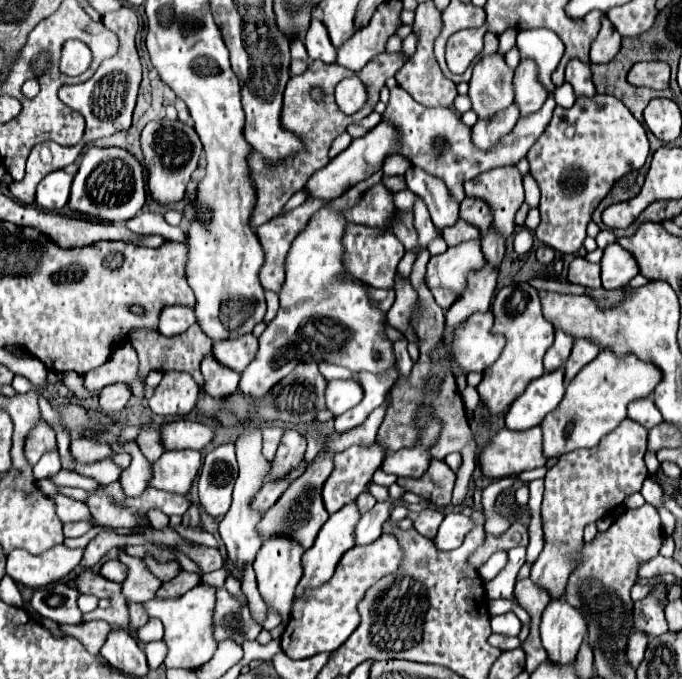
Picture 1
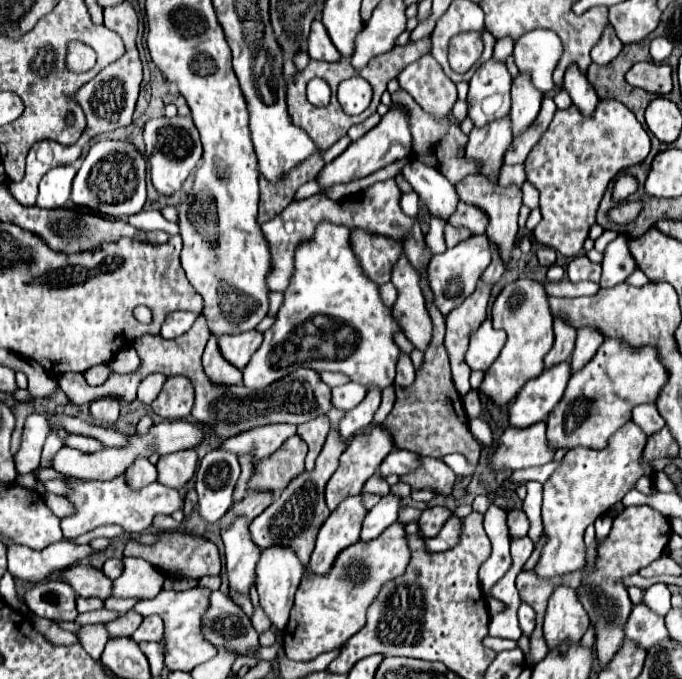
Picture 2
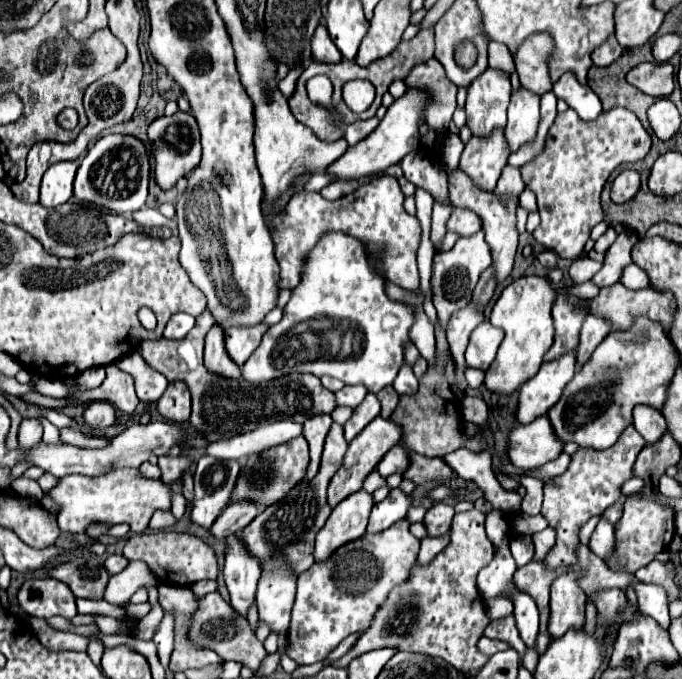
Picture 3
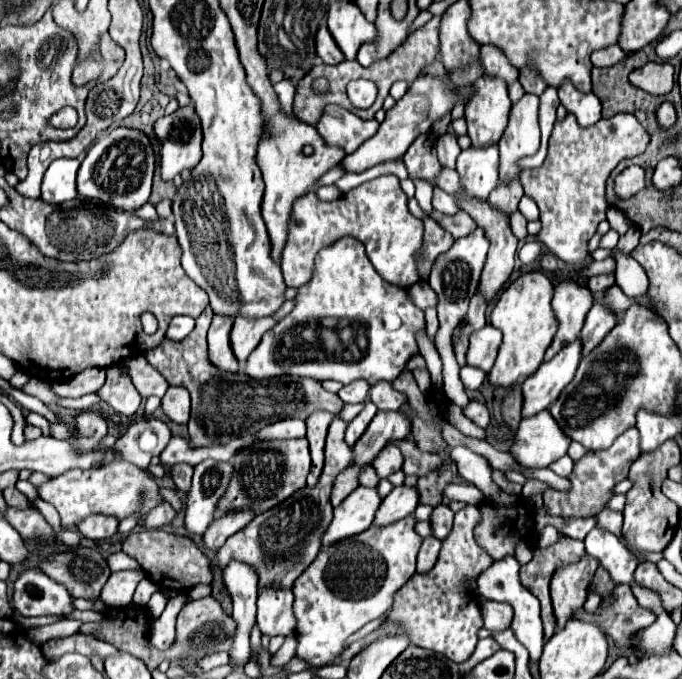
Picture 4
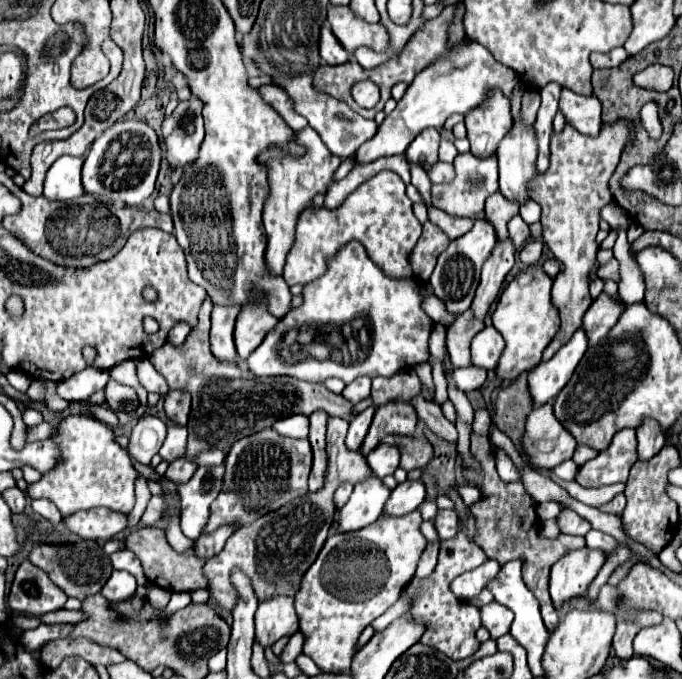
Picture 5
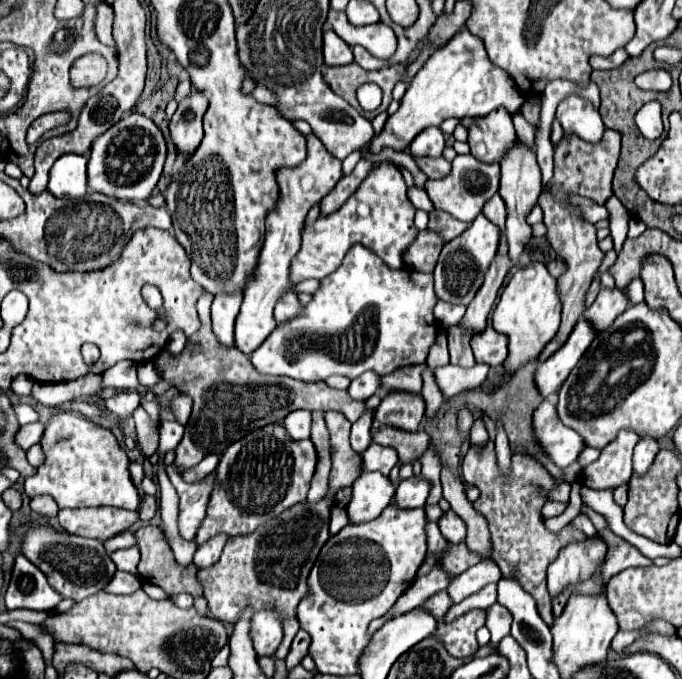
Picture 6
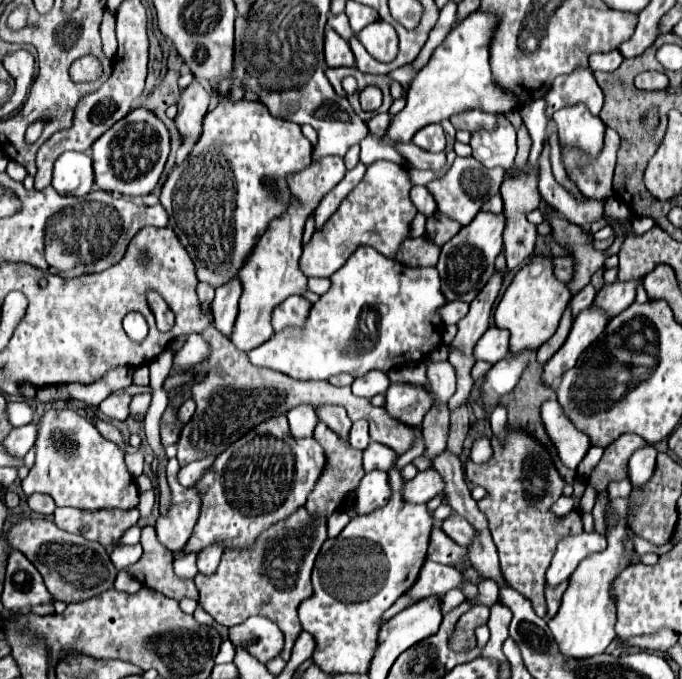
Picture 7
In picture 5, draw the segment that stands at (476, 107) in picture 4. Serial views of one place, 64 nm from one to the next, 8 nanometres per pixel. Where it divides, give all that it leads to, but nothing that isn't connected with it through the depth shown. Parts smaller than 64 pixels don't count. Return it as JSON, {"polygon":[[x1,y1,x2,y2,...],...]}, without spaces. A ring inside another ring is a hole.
{"polygon":[[492,88,484,104,480,104,478,108,472,108,466,114,466,128,468,128,472,154,476,156,494,154,498,148,498,142,512,128,510,100,498,88]]}

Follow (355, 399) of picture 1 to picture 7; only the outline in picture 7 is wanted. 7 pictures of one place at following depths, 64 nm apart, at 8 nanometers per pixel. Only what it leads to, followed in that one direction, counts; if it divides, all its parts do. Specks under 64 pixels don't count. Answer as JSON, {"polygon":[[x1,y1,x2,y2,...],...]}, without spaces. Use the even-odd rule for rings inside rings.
{"polygon":[[372,370,352,382,352,394,360,396,360,398,372,398,376,394,384,394,388,390,388,386,390,386,388,376,384,372]]}

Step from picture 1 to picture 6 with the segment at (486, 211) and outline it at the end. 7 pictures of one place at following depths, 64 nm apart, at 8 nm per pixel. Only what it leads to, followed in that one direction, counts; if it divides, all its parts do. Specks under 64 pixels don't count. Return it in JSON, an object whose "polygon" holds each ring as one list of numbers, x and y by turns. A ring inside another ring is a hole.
{"polygon":[[432,210,430,212,428,228,434,230,434,232,438,232,446,242,450,242,452,238,460,236,468,228,468,224,464,224,462,220,456,220,454,216,450,216,444,210]]}

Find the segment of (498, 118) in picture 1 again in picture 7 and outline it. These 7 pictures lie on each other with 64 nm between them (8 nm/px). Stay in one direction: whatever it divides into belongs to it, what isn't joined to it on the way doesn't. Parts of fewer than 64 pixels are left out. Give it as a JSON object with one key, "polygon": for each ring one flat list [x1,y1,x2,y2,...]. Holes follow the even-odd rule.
{"polygon":[[456,158,452,168,438,180,432,180,426,188,434,196,438,212,446,214,459,222,463,227,468,225,474,216,480,212,482,204,488,200,488,190,494,186,494,194,498,194,502,184,504,170,502,168,486,168,478,160,470,158]]}

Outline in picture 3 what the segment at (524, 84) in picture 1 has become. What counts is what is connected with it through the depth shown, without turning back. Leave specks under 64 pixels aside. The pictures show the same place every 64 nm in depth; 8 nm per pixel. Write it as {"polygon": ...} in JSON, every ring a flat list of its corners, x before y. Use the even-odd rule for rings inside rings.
{"polygon":[[526,88,512,92,506,124,506,140,510,144,510,152,516,152,522,144,530,142,536,136,538,120,540,120,540,96]]}

